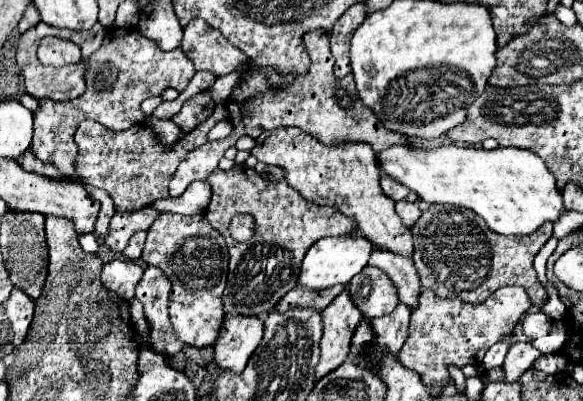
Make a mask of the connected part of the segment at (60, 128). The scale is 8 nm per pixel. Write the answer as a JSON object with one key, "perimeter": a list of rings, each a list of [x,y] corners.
{"perimeter":[[[111,28],[101,44],[101,48],[91,56],[89,60],[89,68],[87,68],[87,92],[71,102],[55,102],[55,100],[39,100],[41,106],[39,110],[35,112],[35,132],[33,132],[33,142],[31,142],[31,152],[35,158],[39,158],[41,162],[47,162],[47,164],[53,164],[61,174],[67,176],[67,180],[71,180],[73,184],[81,184],[87,194],[97,200],[101,204],[101,212],[97,216],[97,222],[95,222],[95,236],[97,238],[103,238],[107,234],[107,228],[109,228],[109,220],[111,216],[115,214],[115,208],[113,208],[113,200],[111,196],[105,192],[105,190],[97,190],[93,186],[89,186],[87,182],[79,182],[75,176],[69,176],[73,174],[75,170],[75,158],[77,158],[77,144],[73,142],[73,134],[77,130],[77,126],[83,122],[83,120],[95,120],[99,124],[105,124],[109,130],[127,130],[131,128],[133,124],[141,124],[145,120],[145,114],[141,112],[139,104],[149,98],[149,96],[159,96],[163,88],[167,86],[173,86],[177,88],[179,92],[189,84],[189,80],[195,76],[195,66],[191,64],[191,60],[187,60],[185,52],[181,48],[175,48],[175,50],[161,50],[153,40],[141,36],[135,28]]]}

